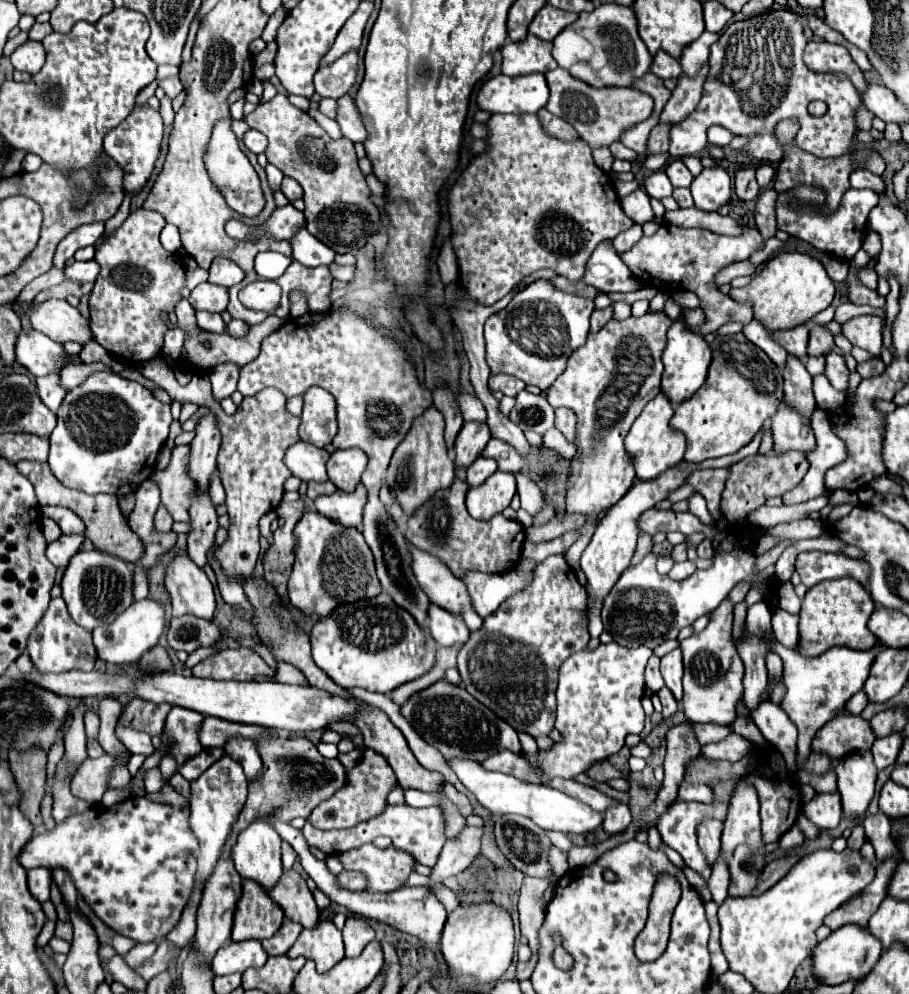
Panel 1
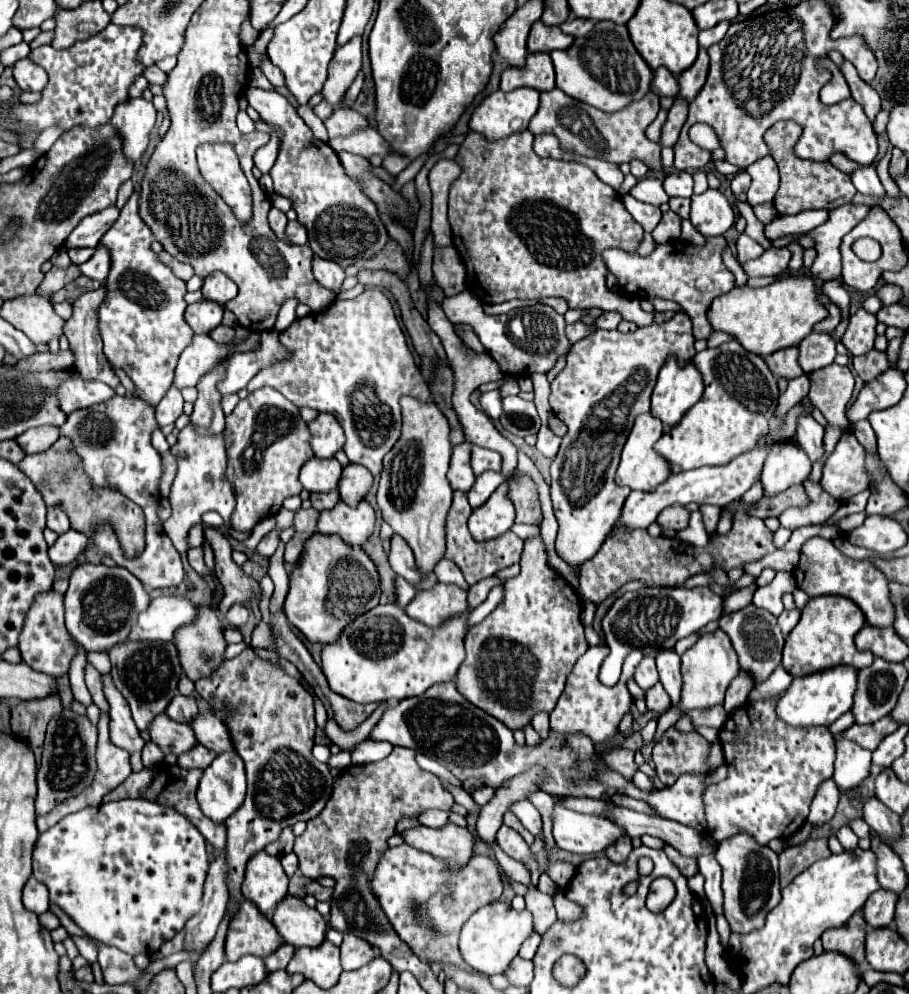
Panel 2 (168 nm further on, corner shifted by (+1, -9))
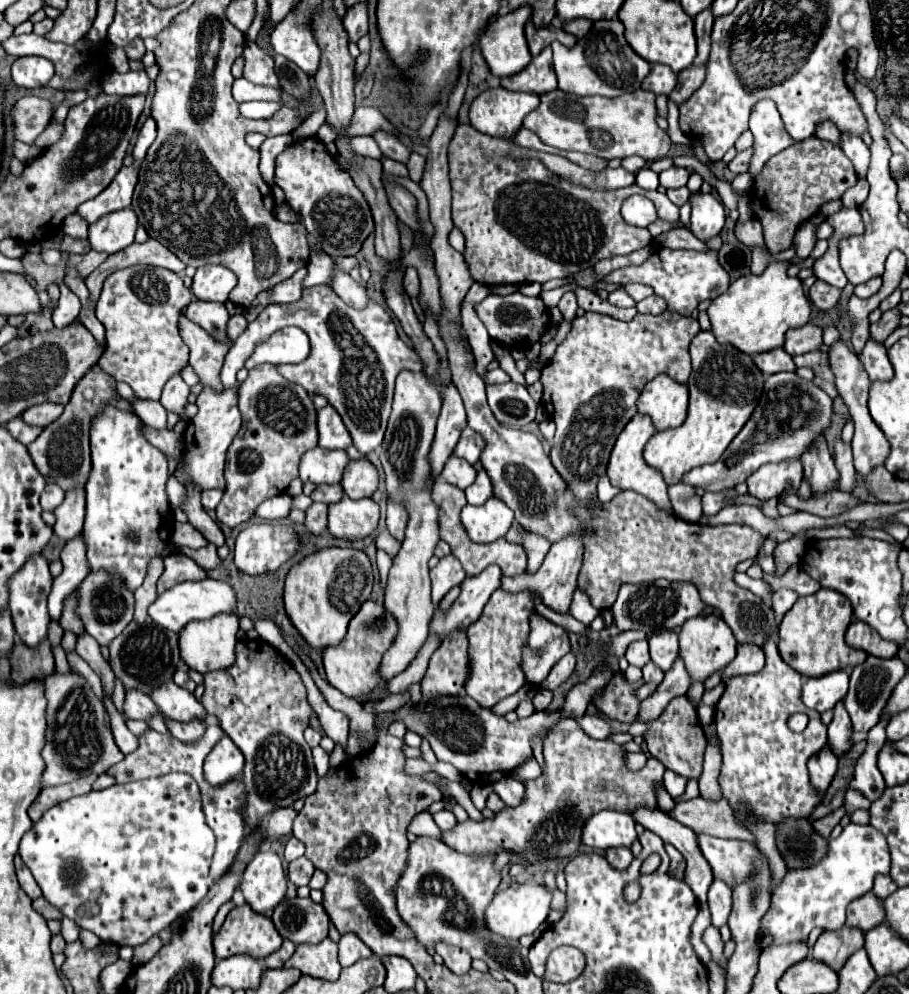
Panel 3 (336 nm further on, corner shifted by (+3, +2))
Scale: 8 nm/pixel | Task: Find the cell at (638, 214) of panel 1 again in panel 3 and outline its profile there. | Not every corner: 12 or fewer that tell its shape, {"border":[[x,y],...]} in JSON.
{"border":[[630,196],[622,216],[634,226],[656,220],[654,204],[644,196]]}

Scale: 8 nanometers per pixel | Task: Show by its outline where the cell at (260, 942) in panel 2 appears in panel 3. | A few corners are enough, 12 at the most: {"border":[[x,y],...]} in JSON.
{"border":[[234,906],[214,936],[218,960],[266,958],[282,944],[272,920]]}

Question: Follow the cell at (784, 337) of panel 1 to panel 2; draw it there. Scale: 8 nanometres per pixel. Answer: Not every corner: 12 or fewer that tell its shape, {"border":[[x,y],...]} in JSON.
{"border":[[798,347],[780,349],[766,359],[774,377],[804,375]]}

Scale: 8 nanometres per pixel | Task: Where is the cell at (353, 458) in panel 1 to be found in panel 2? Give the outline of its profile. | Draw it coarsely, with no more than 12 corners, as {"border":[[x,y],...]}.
{"border":[[350,463],[338,485],[346,505],[358,505],[372,487],[372,473]]}

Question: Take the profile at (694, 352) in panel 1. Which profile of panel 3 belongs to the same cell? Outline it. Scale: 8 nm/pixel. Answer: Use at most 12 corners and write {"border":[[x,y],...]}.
{"border":[[662,374],[648,382],[638,412],[656,430],[676,428],[688,386]]}

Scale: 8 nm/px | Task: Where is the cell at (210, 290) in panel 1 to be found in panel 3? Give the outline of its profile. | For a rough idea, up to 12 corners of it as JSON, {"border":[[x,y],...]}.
{"border":[[200,302],[184,316],[220,342],[228,342],[224,326],[230,314],[222,302]]}

